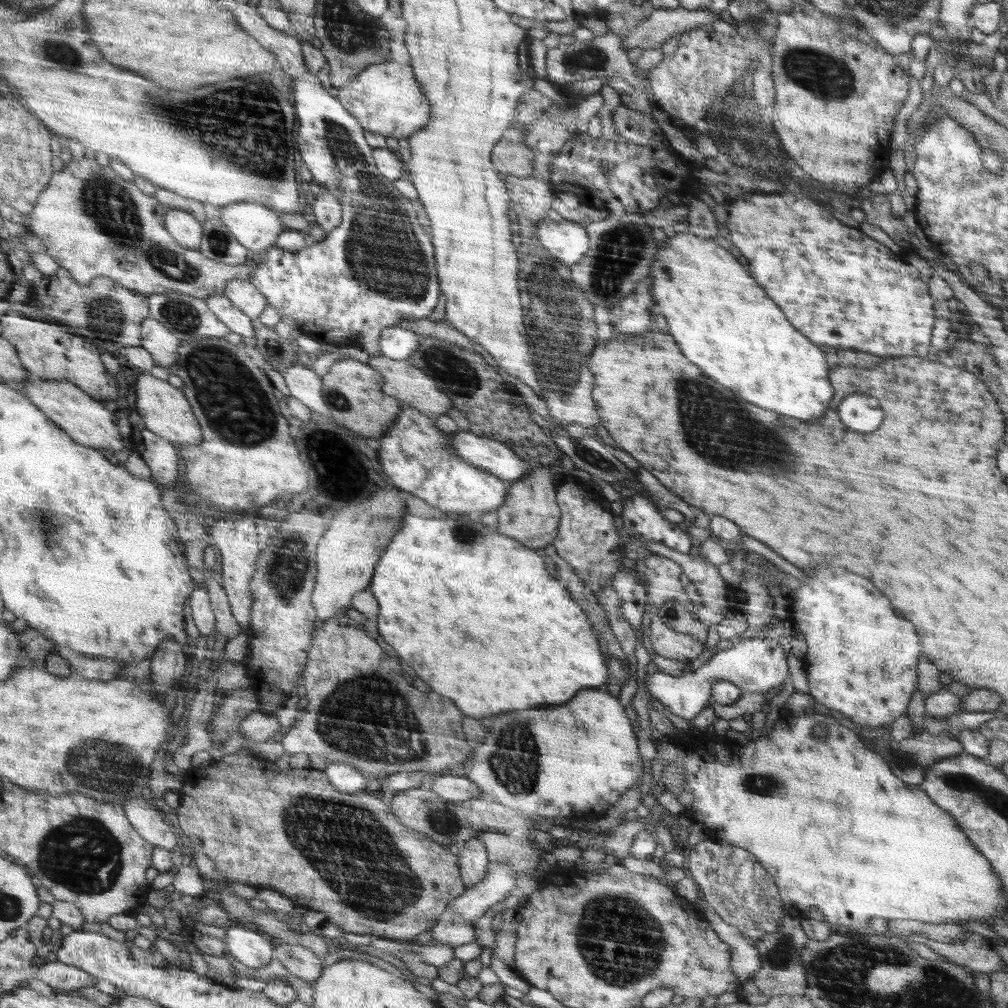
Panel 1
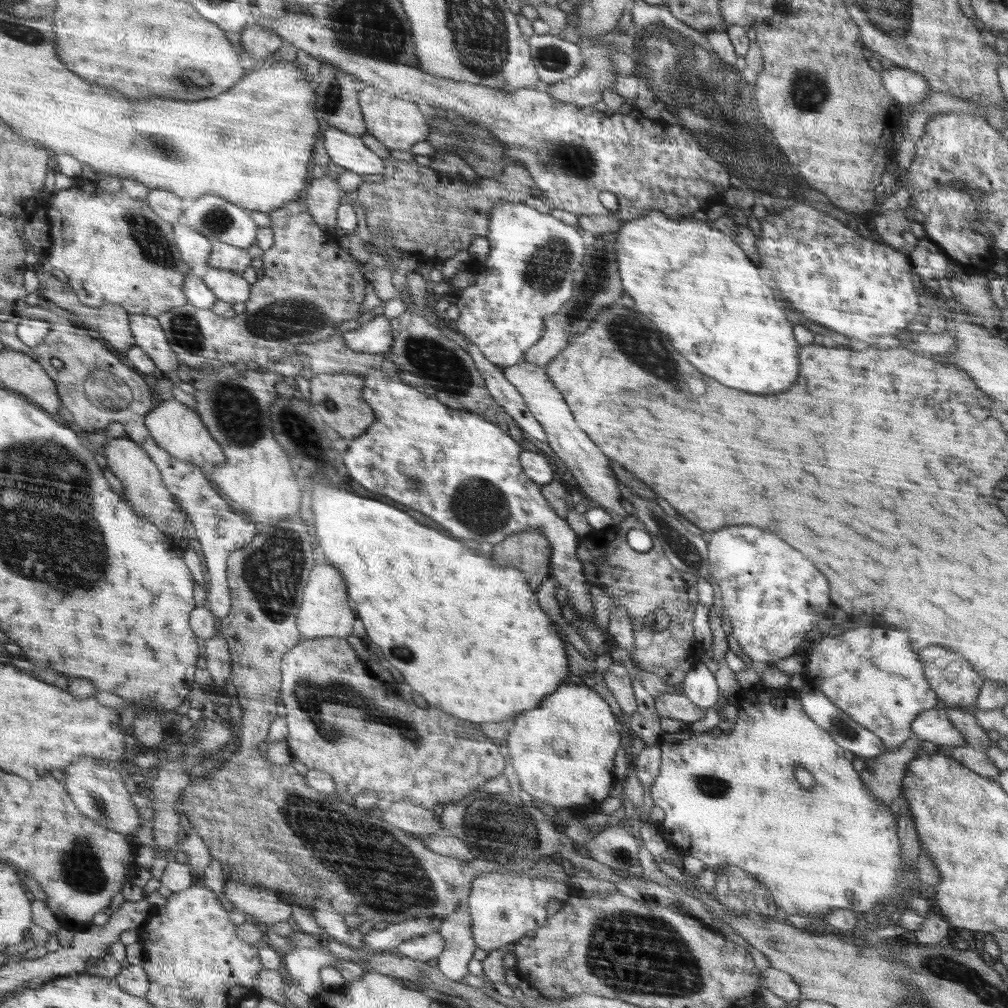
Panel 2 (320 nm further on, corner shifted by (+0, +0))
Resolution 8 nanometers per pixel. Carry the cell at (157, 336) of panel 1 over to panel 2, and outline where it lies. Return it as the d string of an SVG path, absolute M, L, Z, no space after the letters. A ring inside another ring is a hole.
M134 314L131 316L131 322L137 346L144 348L146 353L155 360L160 372L179 370L182 365L180 356L172 348L167 331L159 318Z

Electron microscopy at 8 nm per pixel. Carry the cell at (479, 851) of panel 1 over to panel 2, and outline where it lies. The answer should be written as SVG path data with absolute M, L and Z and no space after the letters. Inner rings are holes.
M465 902L452 915L443 918L439 933L445 940L445 947L440 953L437 967L452 982L461 983L468 976L468 962L476 948L472 938L470 911Z

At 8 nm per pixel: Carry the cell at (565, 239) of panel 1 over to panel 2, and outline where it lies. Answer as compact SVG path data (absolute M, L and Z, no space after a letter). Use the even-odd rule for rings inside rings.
M501 202L495 204L491 210L489 216L489 231L486 236L487 242L489 243L489 252L483 259L471 258L466 266L466 269L470 271L476 278L476 282L472 286L468 286L462 290L455 305L460 310L460 317L457 320L453 320L454 330L460 334L463 334L465 339L468 339L470 343L476 345L483 352L484 358L492 361L492 364L497 365L500 369L506 369L508 366L514 366L519 364L521 359L526 353L546 332L546 325L544 324L544 318L552 317L554 314L560 311L560 306L564 302L570 300L572 296L572 284L574 284L574 272L580 268L584 256L584 244L582 244L582 236L578 232L578 228L574 226L568 226L563 220L557 219L554 215L548 213L540 213L538 210L531 208L525 203L519 202Z

